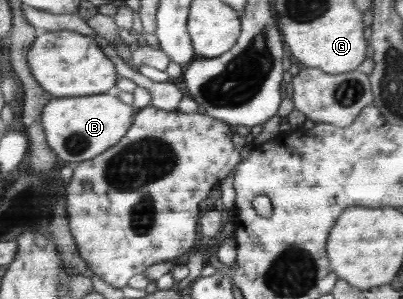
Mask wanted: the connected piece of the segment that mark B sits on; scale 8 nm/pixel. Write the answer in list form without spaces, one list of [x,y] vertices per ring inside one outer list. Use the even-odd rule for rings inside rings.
[[[96,93],[89,97],[65,97],[51,99],[44,107],[41,118],[46,142],[65,163],[76,165],[93,160],[109,148],[113,148],[134,123],[135,107],[129,107],[117,99],[117,95]]]

